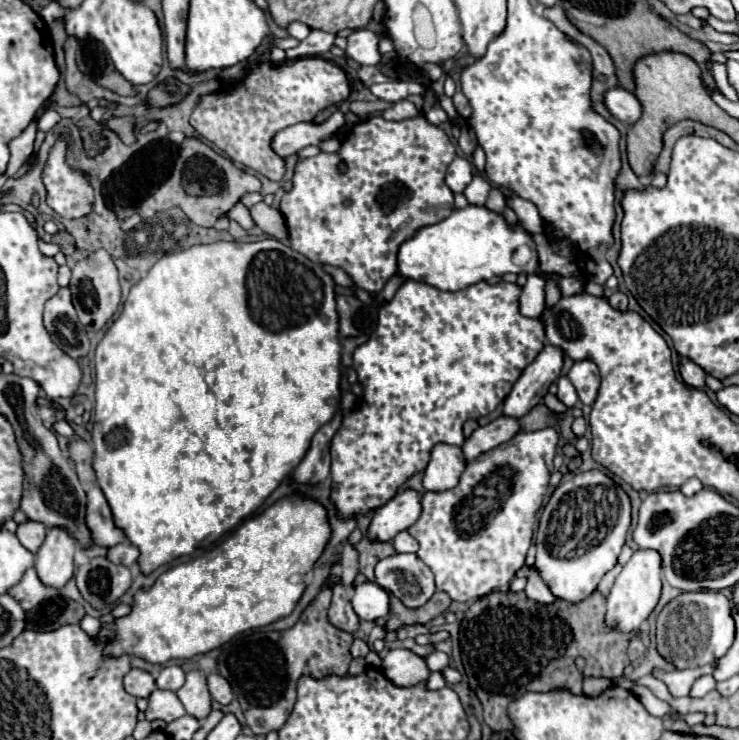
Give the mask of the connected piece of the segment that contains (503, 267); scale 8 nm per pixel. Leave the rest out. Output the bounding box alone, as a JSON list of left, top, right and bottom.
[398,204,538,292]

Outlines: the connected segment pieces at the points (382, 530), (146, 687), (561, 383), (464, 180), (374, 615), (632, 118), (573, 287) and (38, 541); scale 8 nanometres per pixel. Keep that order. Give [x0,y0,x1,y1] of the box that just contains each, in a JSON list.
[[368,490,422,540],[124,668,156,698],[558,376,578,408],[446,156,474,194],[352,582,390,622],[604,86,642,126],[560,278,582,296],[16,520,46,554]]

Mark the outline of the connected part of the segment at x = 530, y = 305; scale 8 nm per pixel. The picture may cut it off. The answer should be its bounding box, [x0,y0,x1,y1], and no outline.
[520,274,544,318]

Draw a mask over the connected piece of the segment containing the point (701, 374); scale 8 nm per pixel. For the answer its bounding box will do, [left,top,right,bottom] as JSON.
[678,356,706,388]

